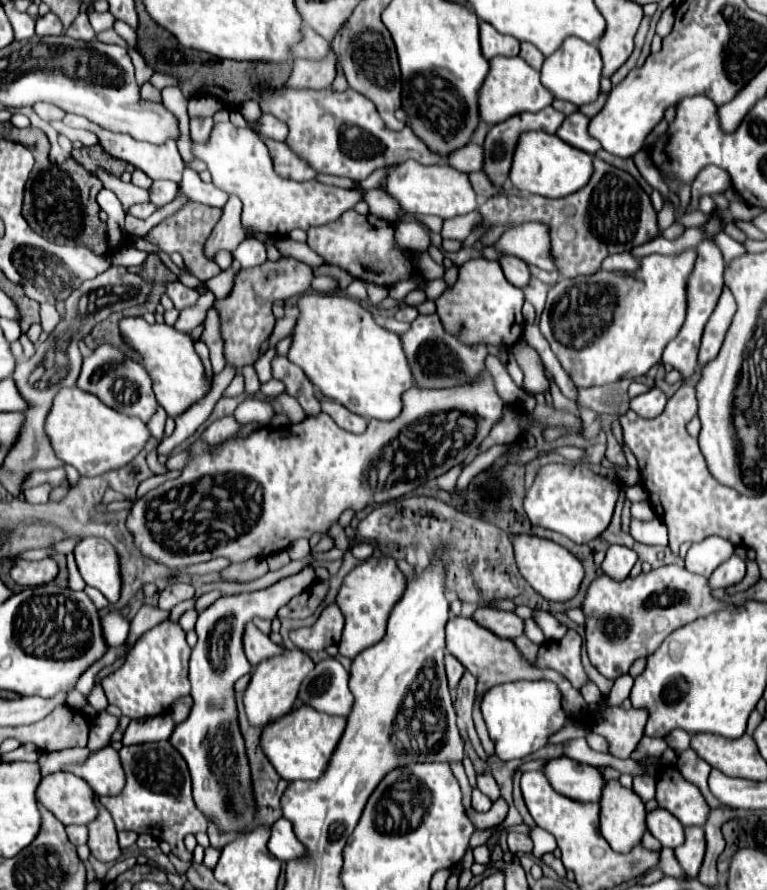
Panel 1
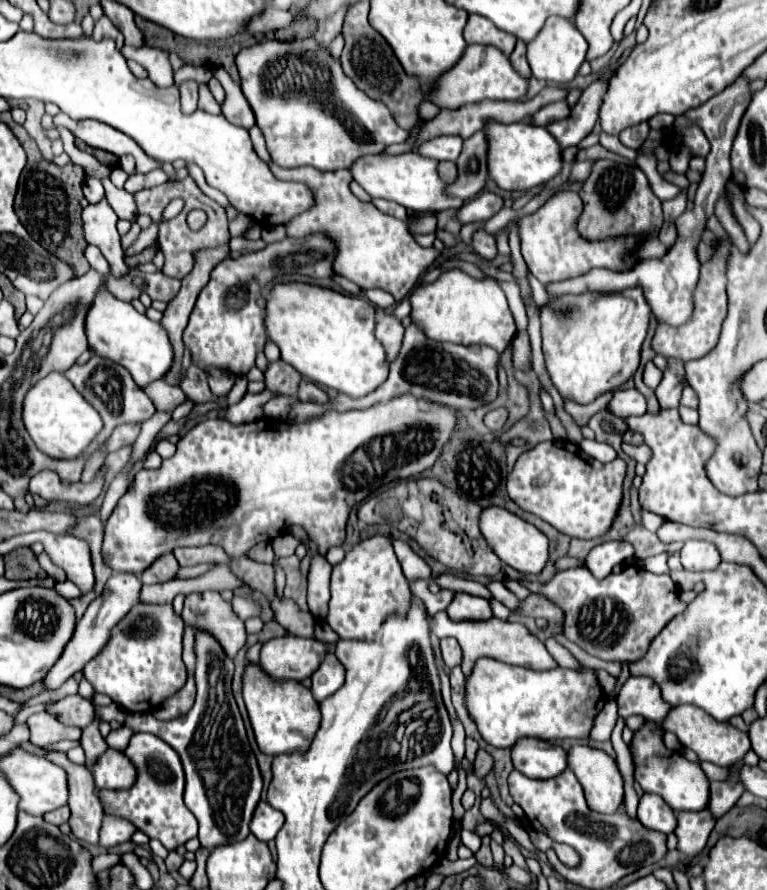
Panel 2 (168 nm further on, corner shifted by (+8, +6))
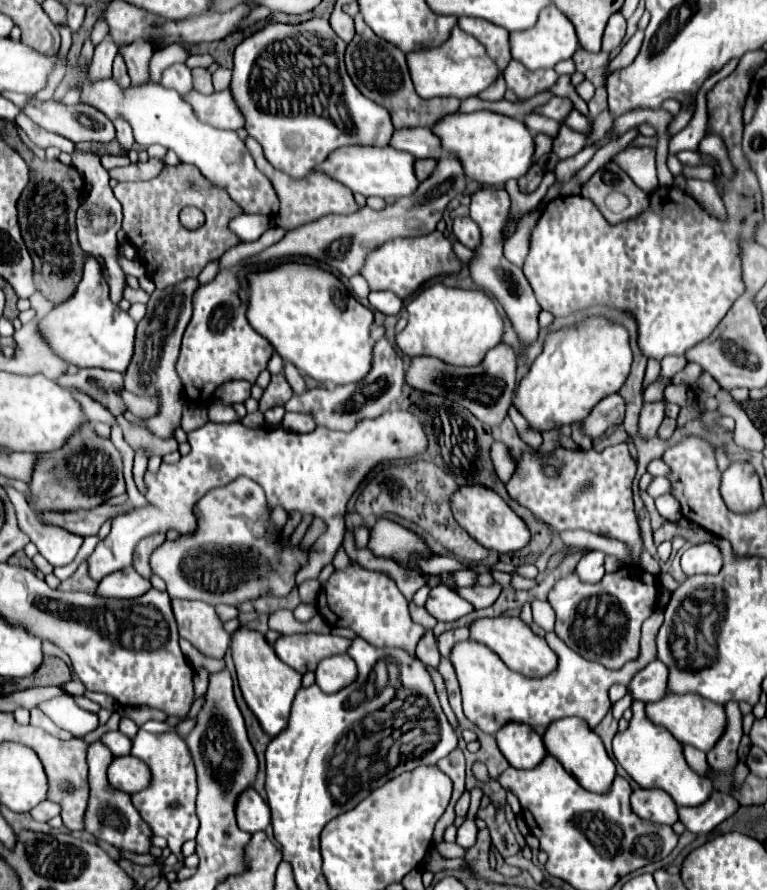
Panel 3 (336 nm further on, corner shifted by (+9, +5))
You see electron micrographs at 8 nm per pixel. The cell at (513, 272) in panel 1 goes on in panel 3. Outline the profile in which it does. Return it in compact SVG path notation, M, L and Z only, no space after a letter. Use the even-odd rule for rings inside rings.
M456 217L454 219L454 235L468 249L476 249L480 245L480 241L482 241L478 225L468 217Z

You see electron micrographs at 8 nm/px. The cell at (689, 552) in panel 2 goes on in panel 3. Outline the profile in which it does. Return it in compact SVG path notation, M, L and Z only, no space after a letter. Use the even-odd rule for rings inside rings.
M714 543L692 545L682 553L682 571L690 577L696 573L720 573L724 565L724 555Z

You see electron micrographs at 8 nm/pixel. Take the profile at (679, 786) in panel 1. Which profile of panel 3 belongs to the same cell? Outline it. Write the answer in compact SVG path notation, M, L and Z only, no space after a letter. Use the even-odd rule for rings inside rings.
M632 703L632 719L624 733L616 733L614 757L624 767L624 771L644 789L662 789L666 791L678 807L698 807L712 795L712 781L704 775L698 775L686 763L682 755L682 744L664 727L654 725L644 711L644 703Z

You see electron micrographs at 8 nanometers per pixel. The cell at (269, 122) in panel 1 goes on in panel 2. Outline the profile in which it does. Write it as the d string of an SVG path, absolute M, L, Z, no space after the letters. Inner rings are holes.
M213 66L213 76L221 82L221 86L225 90L225 100L221 104L221 114L231 124L237 124L237 126L249 130L255 124L255 118L253 118L253 110L251 110L249 102L245 100L243 92L241 92L241 86L237 82L233 82L231 76L221 66Z

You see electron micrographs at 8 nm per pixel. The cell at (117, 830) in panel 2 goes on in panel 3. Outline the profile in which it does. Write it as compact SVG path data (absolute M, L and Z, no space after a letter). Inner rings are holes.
M96 741L88 747L90 803L88 803L88 813L86 813L86 831L92 833L94 837L114 845L116 849L124 849L124 851L132 851L132 853L148 853L152 831L144 825L140 813L136 811L136 807L130 801L130 795L110 787L110 783L106 779L106 769L112 759L114 759L114 755L100 741Z

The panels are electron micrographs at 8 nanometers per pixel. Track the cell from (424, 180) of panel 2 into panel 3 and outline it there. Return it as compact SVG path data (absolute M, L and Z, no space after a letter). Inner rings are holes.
M344 147L336 149L324 165L320 165L320 171L328 173L330 177L336 177L336 181L344 183L354 193L362 193L364 197L382 197L382 199L402 199L416 193L420 179L414 171L416 157L410 153L398 151L398 149L360 149L360 147Z

